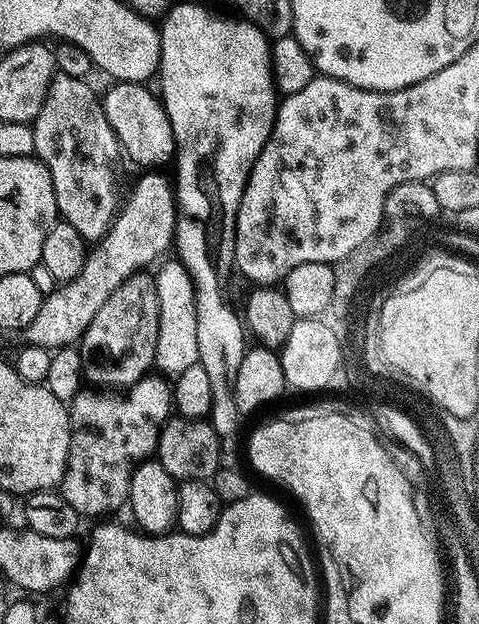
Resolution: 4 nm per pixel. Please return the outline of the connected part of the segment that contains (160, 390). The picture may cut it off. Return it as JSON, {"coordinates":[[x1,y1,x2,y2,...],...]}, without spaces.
{"coordinates":[[146,375,140,377,140,379,134,384,128,386,124,391,105,391,109,393,96,393,97,389,93,387,85,387,80,391,73,394,73,400,68,402,67,408,69,411,69,423,71,426,71,432,69,434,69,458,65,460,65,473,61,477,61,483,59,486,59,494,67,504,75,509,82,518,87,517,101,517,104,513,113,513,117,508,124,506,129,499,129,488,131,487,131,479,133,478,134,469,141,463,150,460,157,452,157,444,161,438,161,429,171,417,171,406,173,404,173,394,171,392,170,382,166,380,164,376]]}

